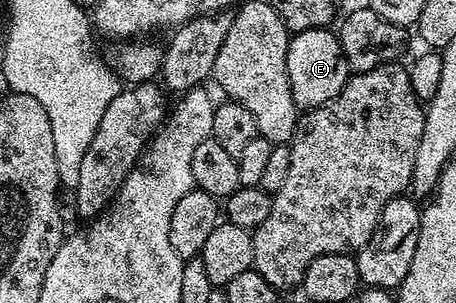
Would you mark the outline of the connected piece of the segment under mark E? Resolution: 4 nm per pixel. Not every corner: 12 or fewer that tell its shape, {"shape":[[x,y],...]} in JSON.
{"shape":[[329,28],[292,35],[291,96],[326,106],[351,76]]}

